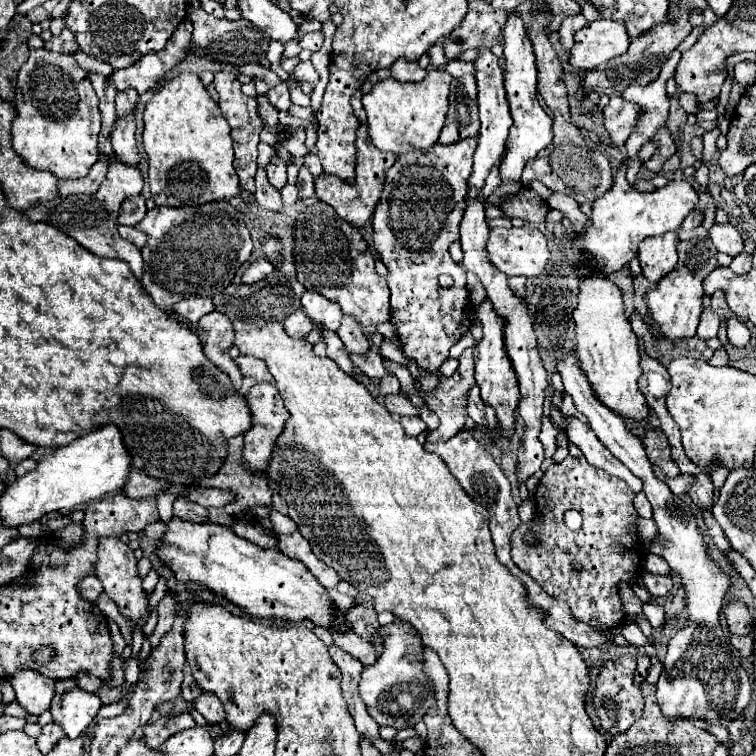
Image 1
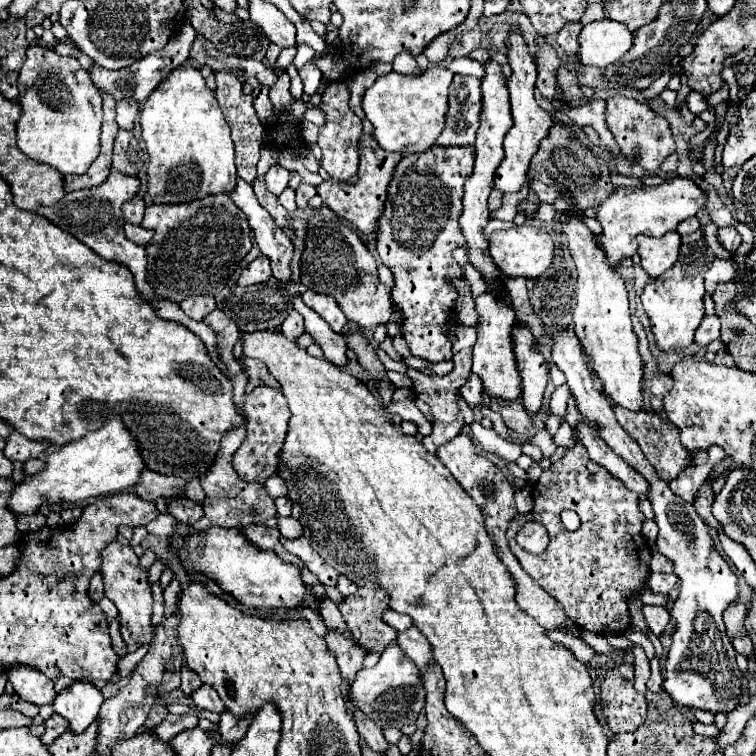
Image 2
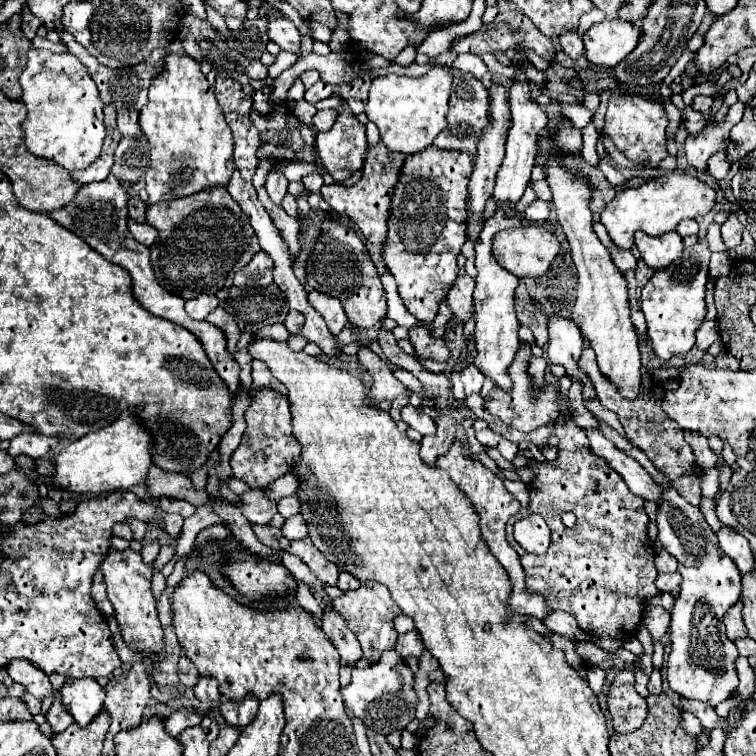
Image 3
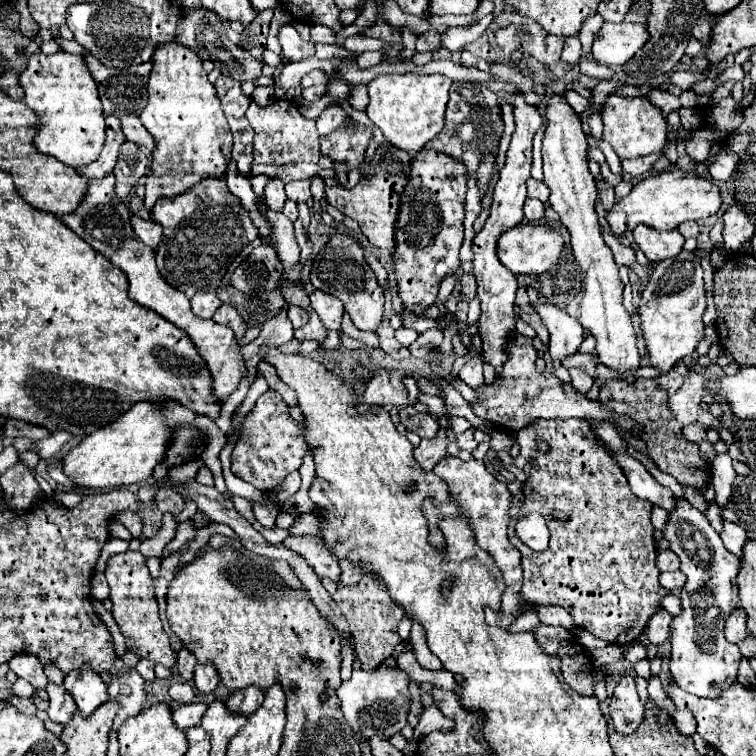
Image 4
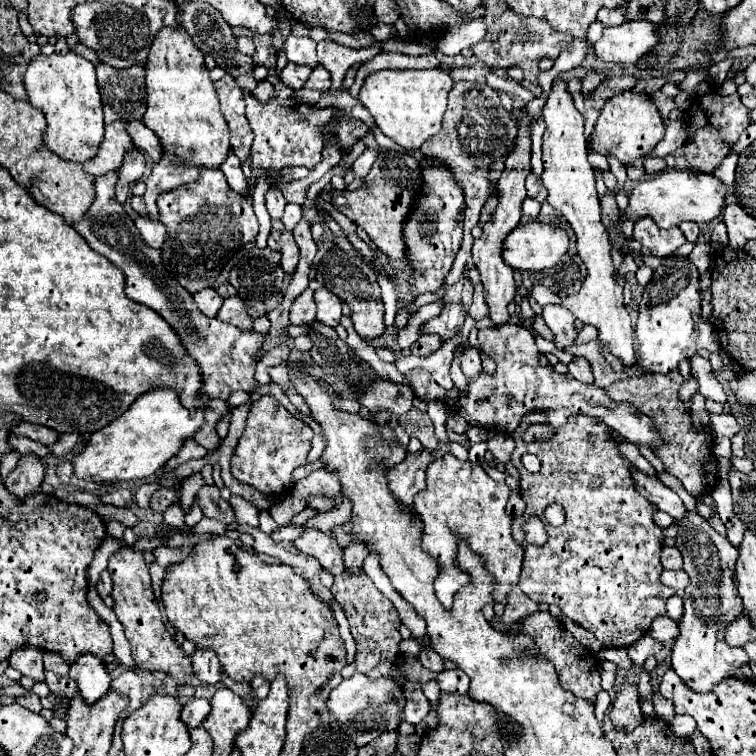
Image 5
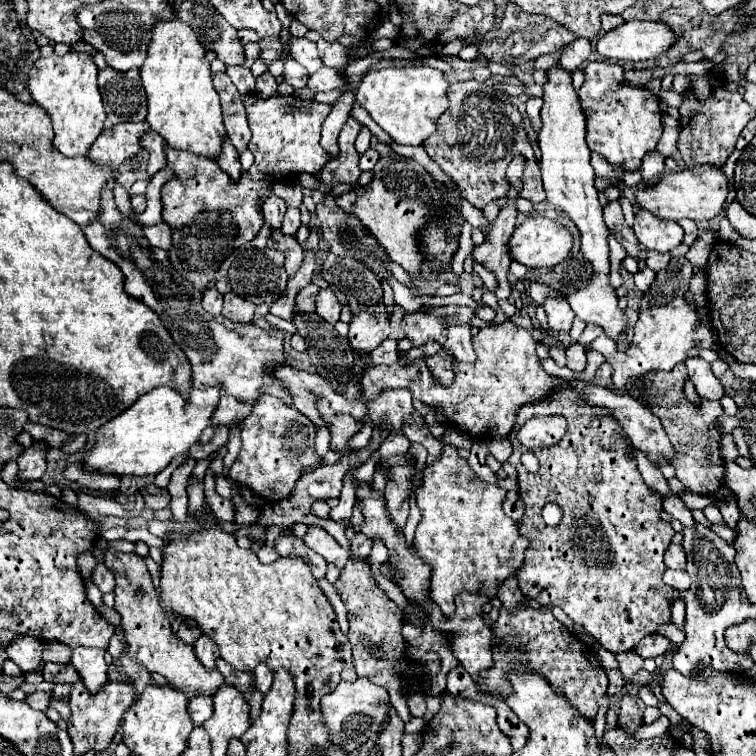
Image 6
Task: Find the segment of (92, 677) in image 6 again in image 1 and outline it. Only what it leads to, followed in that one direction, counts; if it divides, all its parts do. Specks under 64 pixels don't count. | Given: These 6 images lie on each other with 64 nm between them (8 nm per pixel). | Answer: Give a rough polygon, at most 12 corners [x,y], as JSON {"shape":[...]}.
{"shape":[[74,688],[54,696],[52,720],[68,738],[78,738],[102,702]]}

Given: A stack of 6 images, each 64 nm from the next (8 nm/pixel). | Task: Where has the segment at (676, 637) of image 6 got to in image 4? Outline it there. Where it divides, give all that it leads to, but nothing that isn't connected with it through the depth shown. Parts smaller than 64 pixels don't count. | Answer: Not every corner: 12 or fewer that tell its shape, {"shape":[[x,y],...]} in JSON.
{"shape":[[656,612],[648,622],[646,636],[660,646],[670,636],[672,616]]}

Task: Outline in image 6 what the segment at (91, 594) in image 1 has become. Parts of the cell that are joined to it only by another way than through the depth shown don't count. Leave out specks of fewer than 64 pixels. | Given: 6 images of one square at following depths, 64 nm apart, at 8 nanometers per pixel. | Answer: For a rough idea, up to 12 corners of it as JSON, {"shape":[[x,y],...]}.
{"shape":[[104,564],[92,572],[102,594],[114,590],[114,574]]}

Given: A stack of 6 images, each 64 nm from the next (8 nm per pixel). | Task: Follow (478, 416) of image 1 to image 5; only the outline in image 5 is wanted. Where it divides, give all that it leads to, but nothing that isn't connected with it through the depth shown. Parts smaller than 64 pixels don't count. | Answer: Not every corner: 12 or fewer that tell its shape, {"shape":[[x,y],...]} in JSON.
{"shape":[[466,348],[460,364],[468,380],[476,378],[482,370],[480,354]]}

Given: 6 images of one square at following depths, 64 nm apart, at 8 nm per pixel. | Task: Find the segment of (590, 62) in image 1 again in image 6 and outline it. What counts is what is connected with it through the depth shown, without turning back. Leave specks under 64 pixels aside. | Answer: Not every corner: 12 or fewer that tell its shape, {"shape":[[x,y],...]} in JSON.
{"shape":[[628,20],[596,50],[638,62],[664,54],[674,32],[662,22]]}

